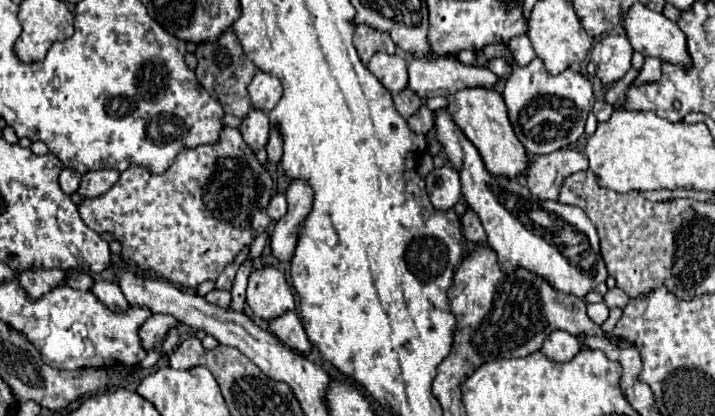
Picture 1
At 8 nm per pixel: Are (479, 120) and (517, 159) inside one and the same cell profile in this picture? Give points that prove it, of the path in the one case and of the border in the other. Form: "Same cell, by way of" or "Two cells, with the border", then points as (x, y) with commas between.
Same cell, by way of (478, 122)

